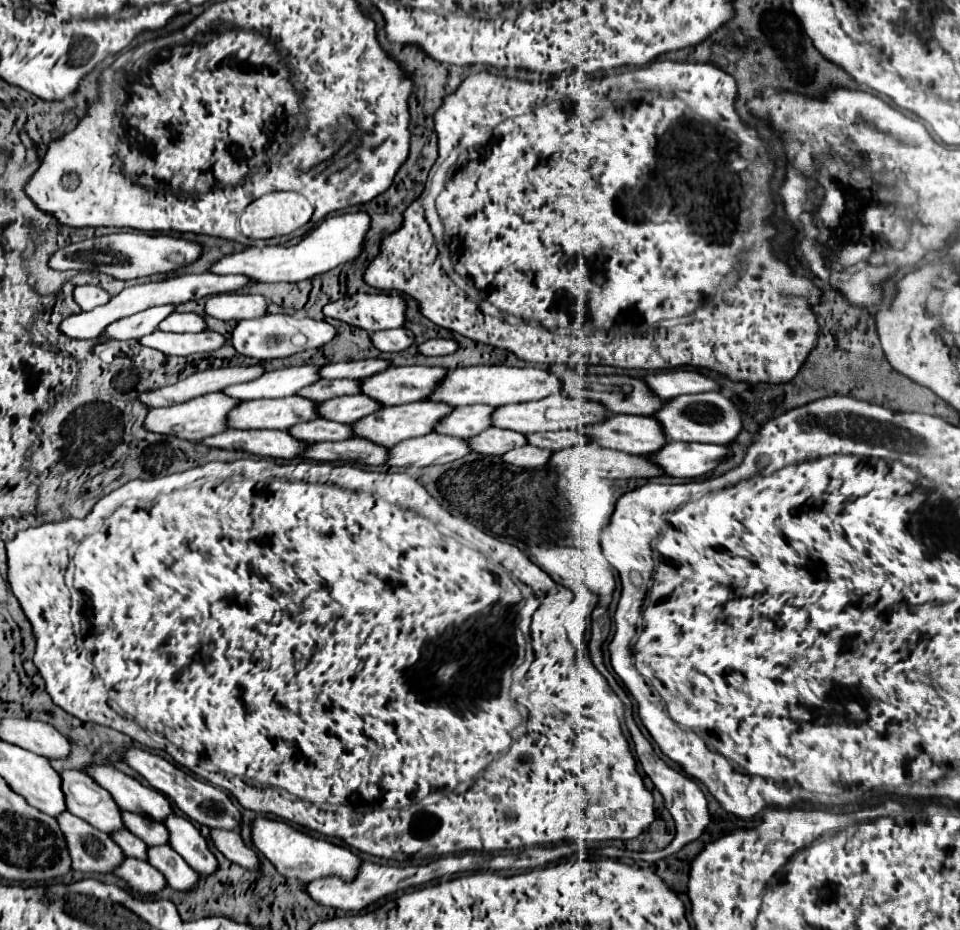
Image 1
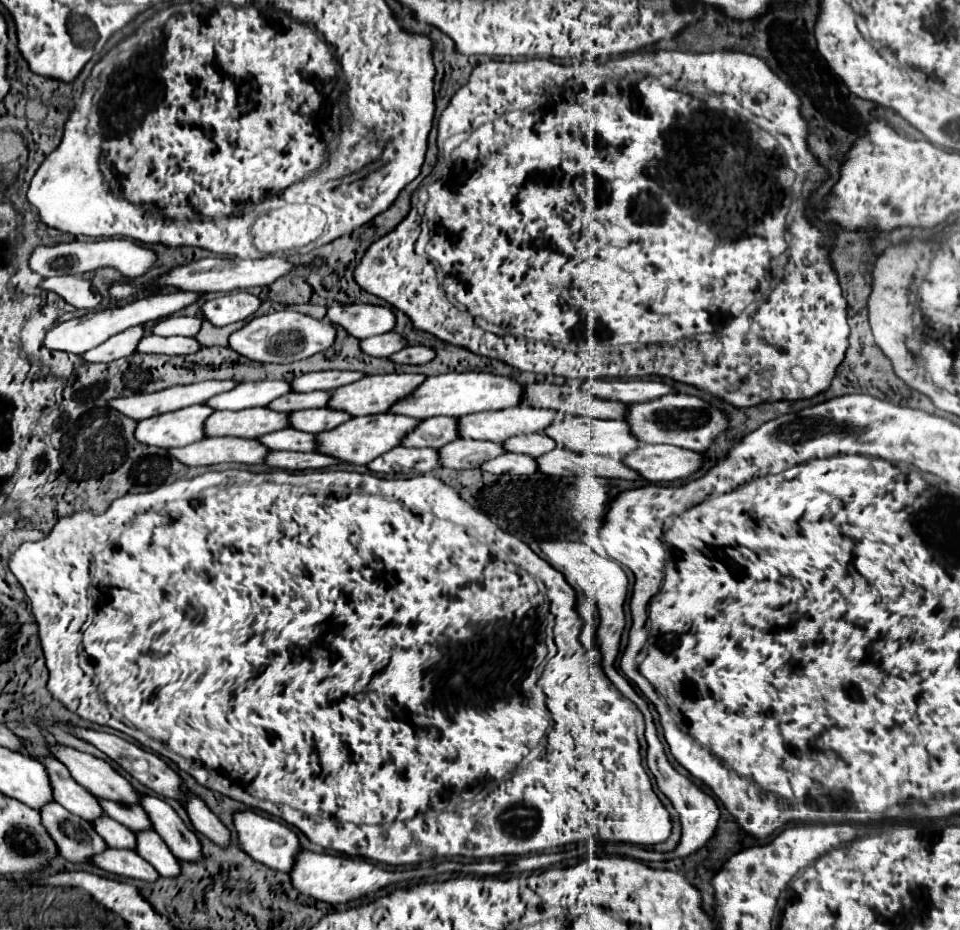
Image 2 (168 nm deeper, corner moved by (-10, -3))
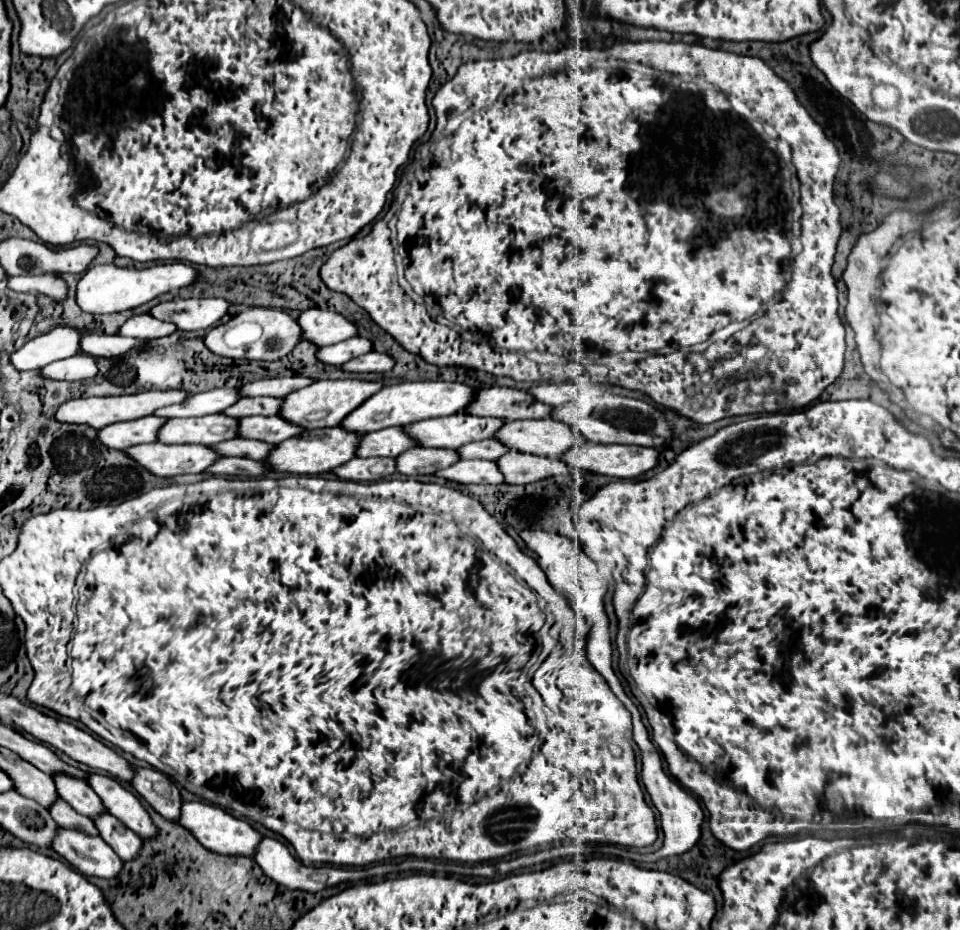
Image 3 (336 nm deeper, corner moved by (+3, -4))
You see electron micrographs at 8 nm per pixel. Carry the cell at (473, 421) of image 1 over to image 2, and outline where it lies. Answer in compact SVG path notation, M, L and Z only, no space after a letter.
M433 416L421 422L419 428L409 434L409 440L405 440L403 446L431 446L431 448L443 448L445 444L459 440L459 418L453 416Z

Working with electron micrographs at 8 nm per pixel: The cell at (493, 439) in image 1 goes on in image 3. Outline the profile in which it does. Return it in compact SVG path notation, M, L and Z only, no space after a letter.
M412 447L406 453L400 453L400 457L396 457L396 471L406 477L432 475L440 469L450 467L454 461L458 461L458 457L452 449Z

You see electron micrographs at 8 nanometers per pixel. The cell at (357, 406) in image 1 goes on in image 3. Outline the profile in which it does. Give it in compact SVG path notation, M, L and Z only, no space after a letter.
M244 417L238 421L238 437L258 439L270 445L278 445L280 441L302 433L294 425L288 425L282 417Z

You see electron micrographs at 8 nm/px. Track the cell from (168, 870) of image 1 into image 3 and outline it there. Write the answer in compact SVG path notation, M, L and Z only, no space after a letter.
M100 813L92 821L100 837L114 849L114 853L122 861L130 861L132 857L136 857L136 853L140 851L140 837L136 833L132 833L128 827L116 821L116 817L112 817L110 813Z

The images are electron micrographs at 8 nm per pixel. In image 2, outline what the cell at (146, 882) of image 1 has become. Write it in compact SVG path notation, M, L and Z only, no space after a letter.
M109 848L101 856L95 856L93 864L121 878L133 878L133 880L145 880L145 882L159 880L157 870L153 870L149 862L143 860L137 852L129 852L129 850Z

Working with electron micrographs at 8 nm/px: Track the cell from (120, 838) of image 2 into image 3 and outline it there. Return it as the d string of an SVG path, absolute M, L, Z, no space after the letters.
M56 799L50 807L48 807L52 819L56 821L58 827L64 827L64 829L80 829L88 835L98 835L96 833L96 827L92 825L92 819L90 817L84 817L80 813L76 813L72 807L66 805L66 801L62 799Z

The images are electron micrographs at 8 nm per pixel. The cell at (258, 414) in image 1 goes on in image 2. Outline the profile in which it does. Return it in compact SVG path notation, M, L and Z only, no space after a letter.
M245 408L245 410L223 410L209 416L205 422L207 436L237 436L237 438L259 438L271 432L289 428L289 414L271 408Z

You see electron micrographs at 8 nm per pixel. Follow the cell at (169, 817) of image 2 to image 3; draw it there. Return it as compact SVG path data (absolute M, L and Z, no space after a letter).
M88 773L86 783L94 789L94 793L102 799L104 809L120 819L128 829L132 829L138 837L152 837L156 835L156 827L148 817L146 809L138 801L138 797L126 791L116 779L108 775Z

